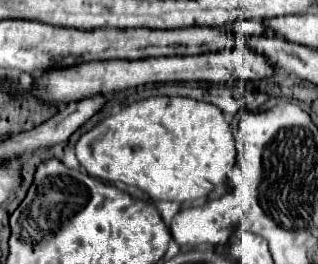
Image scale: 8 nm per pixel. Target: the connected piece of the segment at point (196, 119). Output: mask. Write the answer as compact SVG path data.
M152 96L126 106L122 112L102 120L90 132L82 134L76 142L75 153L82 168L94 178L124 182L148 192L152 200L170 200L184 206L208 200L214 186L228 178L226 174L234 166L236 158L232 128L224 120L222 112L214 104L182 96Z

